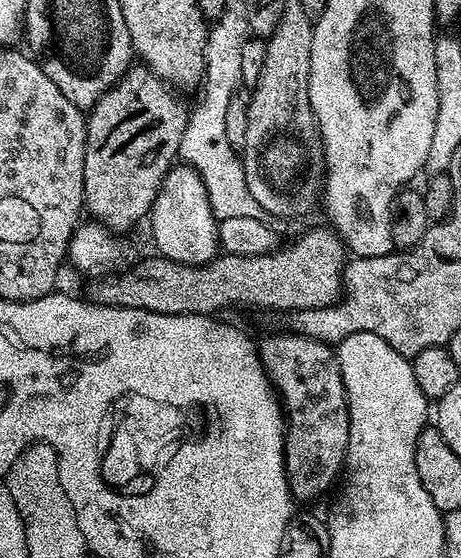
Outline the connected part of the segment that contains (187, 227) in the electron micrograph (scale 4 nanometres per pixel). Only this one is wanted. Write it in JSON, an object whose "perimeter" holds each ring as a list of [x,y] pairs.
{"perimeter":[[[183,164],[173,165],[160,185],[158,196],[152,205],[150,223],[152,222],[152,238],[156,241],[159,257],[169,258],[183,266],[206,266],[217,257],[220,244],[220,227],[218,219],[210,208],[210,196],[206,192],[206,184],[198,176],[198,172]]]}

